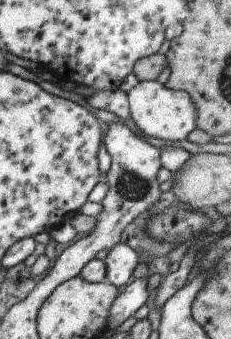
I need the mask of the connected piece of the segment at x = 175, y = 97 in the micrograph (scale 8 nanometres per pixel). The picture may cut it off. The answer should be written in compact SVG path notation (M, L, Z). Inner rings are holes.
M139 80L126 94L129 117L144 136L176 143L195 129L195 106L187 93L168 89L157 80Z

